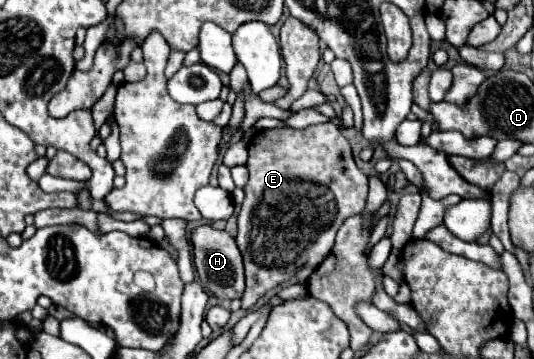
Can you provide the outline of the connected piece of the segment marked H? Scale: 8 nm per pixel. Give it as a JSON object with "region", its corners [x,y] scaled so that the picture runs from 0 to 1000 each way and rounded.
{"region":[[[380,624],[358,646],[358,674],[361,674],[365,747],[380,802],[399,825],[406,825],[410,836],[451,830],[459,813],[459,763],[455,763],[455,713],[444,691],[440,663],[425,641],[406,641],[391,624]]]}

